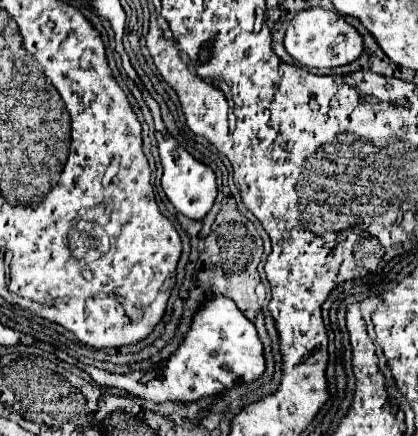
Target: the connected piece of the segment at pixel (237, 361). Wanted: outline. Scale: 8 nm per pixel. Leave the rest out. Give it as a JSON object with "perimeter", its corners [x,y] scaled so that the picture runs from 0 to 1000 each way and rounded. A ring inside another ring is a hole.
{"perimeter":[[[505,665],[505,679],[481,693],[476,711],[462,720],[452,761],[443,766],[438,784],[428,784],[423,803],[414,807],[414,817],[404,821],[395,844],[376,862],[361,862],[361,867],[347,867],[342,853],[266,858],[266,853],[227,844],[227,839],[203,839],[203,835],[115,787],[89,784],[84,794],[110,807],[122,803],[144,826],[199,844],[242,885],[294,890],[323,908],[337,908],[337,913],[376,922],[376,927],[400,922],[400,917],[467,922],[486,908],[529,904],[533,894],[548,894],[562,881],[615,872],[634,849],[629,789],[615,771],[610,748],[577,720],[577,711],[562,702],[562,693],[553,683],[533,679],[519,665]]]}

